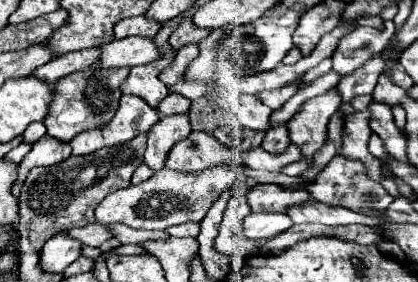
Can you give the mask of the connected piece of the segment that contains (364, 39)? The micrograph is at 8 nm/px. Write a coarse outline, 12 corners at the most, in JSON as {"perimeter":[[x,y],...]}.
{"perimeter":[[358,27],[332,55],[342,77],[388,47],[396,33]]}

